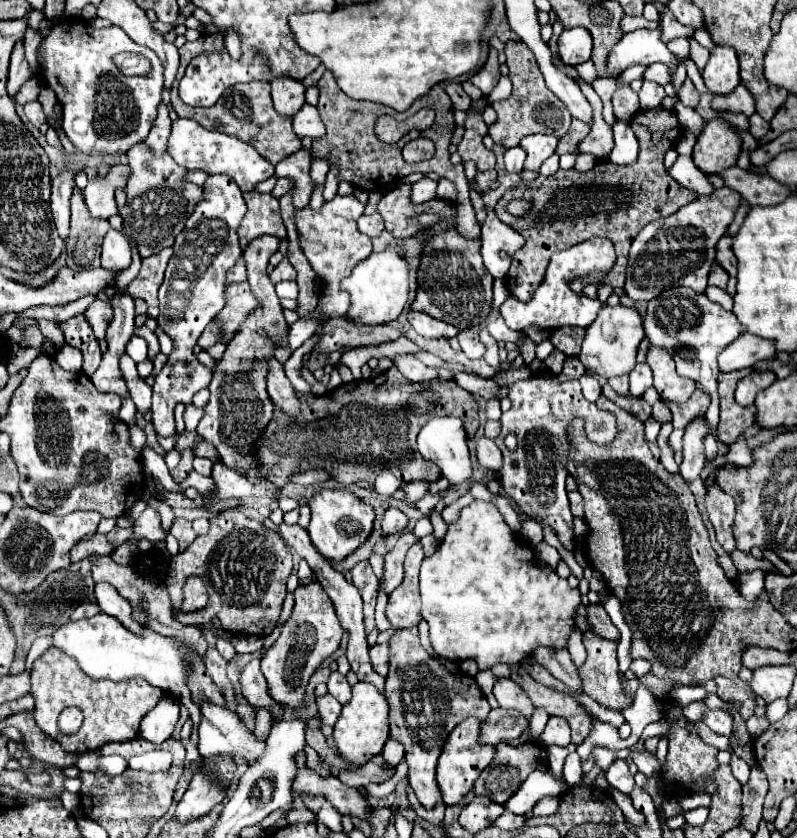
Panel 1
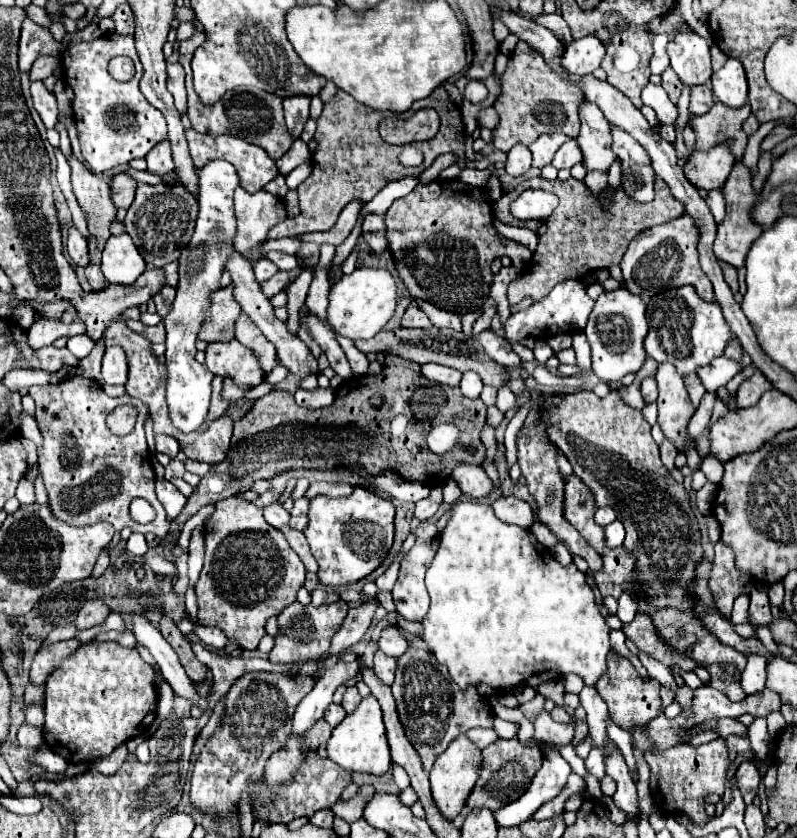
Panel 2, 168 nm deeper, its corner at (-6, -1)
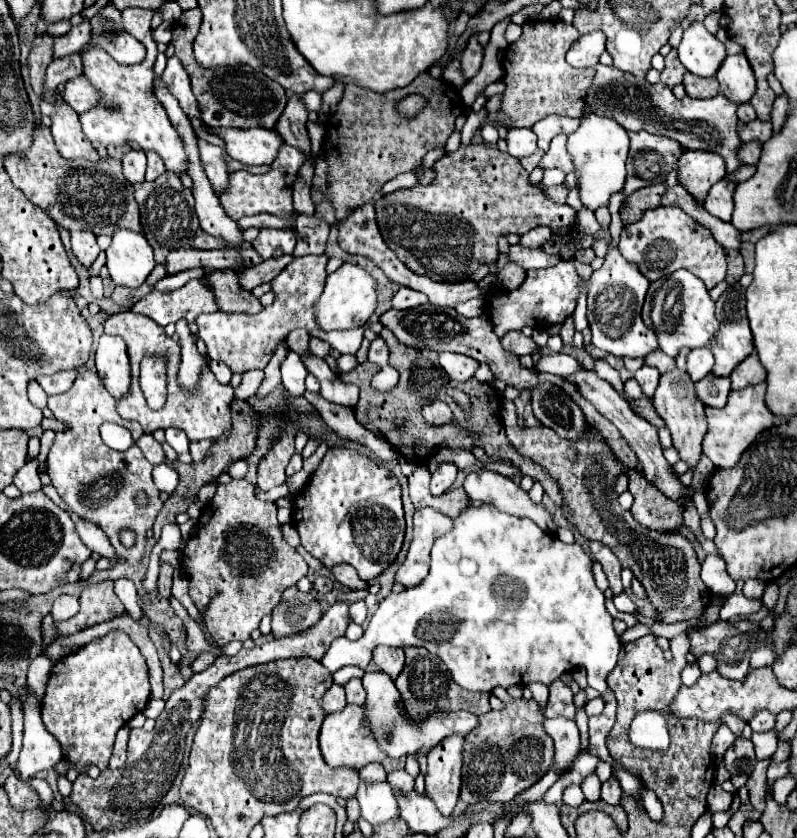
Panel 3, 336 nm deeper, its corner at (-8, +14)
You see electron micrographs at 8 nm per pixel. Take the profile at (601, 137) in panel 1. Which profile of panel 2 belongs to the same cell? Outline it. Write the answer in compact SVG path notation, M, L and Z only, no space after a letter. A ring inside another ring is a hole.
M619 127L611 129L613 135L613 153L621 159L623 177L633 175L633 185L623 185L623 191L639 203L649 203L655 197L655 171L647 151Z

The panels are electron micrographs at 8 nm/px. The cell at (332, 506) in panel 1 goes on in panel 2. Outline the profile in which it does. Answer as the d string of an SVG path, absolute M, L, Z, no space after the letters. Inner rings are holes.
M355 487L349 497L331 499L317 495L309 503L309 523L303 531L313 557L319 563L317 579L323 585L351 585L371 575L387 557L393 545L395 507L391 499Z

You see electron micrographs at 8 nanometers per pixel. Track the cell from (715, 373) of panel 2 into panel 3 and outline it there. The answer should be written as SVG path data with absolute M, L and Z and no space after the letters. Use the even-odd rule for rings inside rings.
M695 348L687 356L687 374L693 382L699 382L713 368L713 356L709 348Z

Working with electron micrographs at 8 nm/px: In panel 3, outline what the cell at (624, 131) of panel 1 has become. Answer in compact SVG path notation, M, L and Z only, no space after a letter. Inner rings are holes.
M597 208L595 216L601 224L601 232L595 236L585 236L584 233L574 235L574 243L577 249L590 248L596 240L607 240L609 242L609 252L605 256L605 262L599 270L593 272L589 280L589 294L587 294L587 320L589 328L593 334L593 344L603 350L605 354L613 354L619 358L631 356L631 358L645 358L649 352L657 350L657 340L655 332L647 328L641 320L641 306L649 288L649 280L641 276L635 264L627 262L617 248L611 246L611 236L609 236L609 210L607 208Z

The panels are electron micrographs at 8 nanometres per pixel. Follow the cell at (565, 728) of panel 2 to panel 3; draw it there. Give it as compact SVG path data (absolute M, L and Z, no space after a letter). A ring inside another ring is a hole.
M565 716L545 718L545 732L549 732L549 736L555 740L555 766L565 772L577 758L581 748L577 724L575 720L567 720Z

